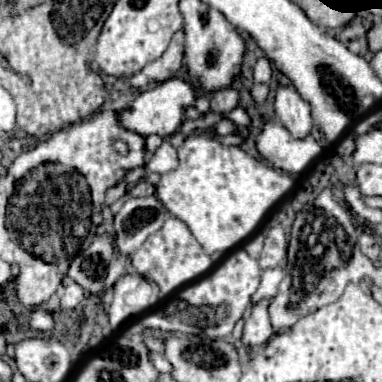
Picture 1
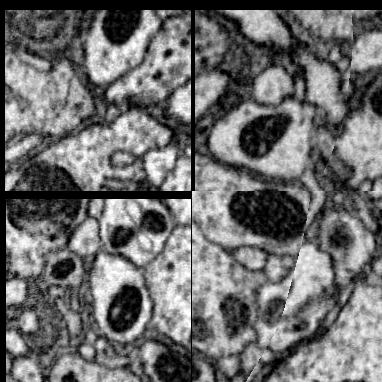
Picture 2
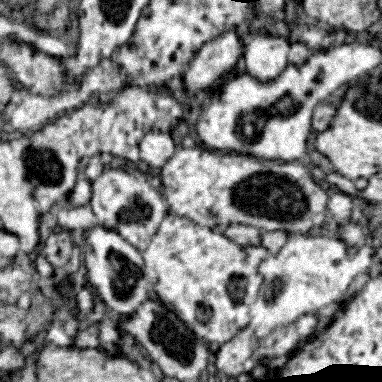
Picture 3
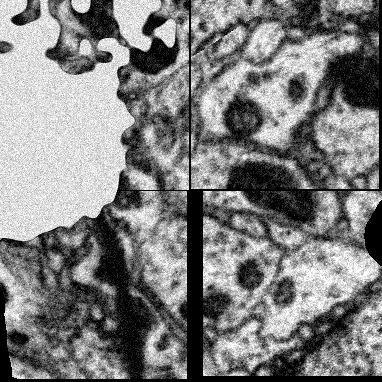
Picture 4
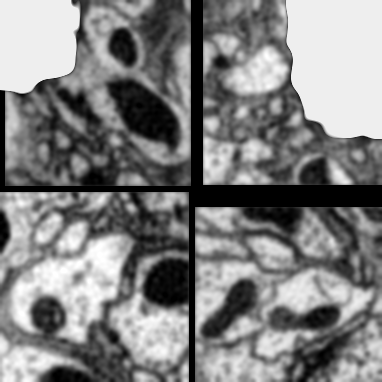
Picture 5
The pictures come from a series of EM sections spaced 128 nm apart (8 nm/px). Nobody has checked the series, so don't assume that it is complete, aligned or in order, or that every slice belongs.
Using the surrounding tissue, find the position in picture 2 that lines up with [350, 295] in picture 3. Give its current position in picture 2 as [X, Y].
[352, 299]

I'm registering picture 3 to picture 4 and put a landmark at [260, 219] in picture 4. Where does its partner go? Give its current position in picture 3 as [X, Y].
[246, 225]

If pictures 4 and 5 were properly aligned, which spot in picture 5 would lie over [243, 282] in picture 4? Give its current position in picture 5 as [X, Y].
[236, 307]

